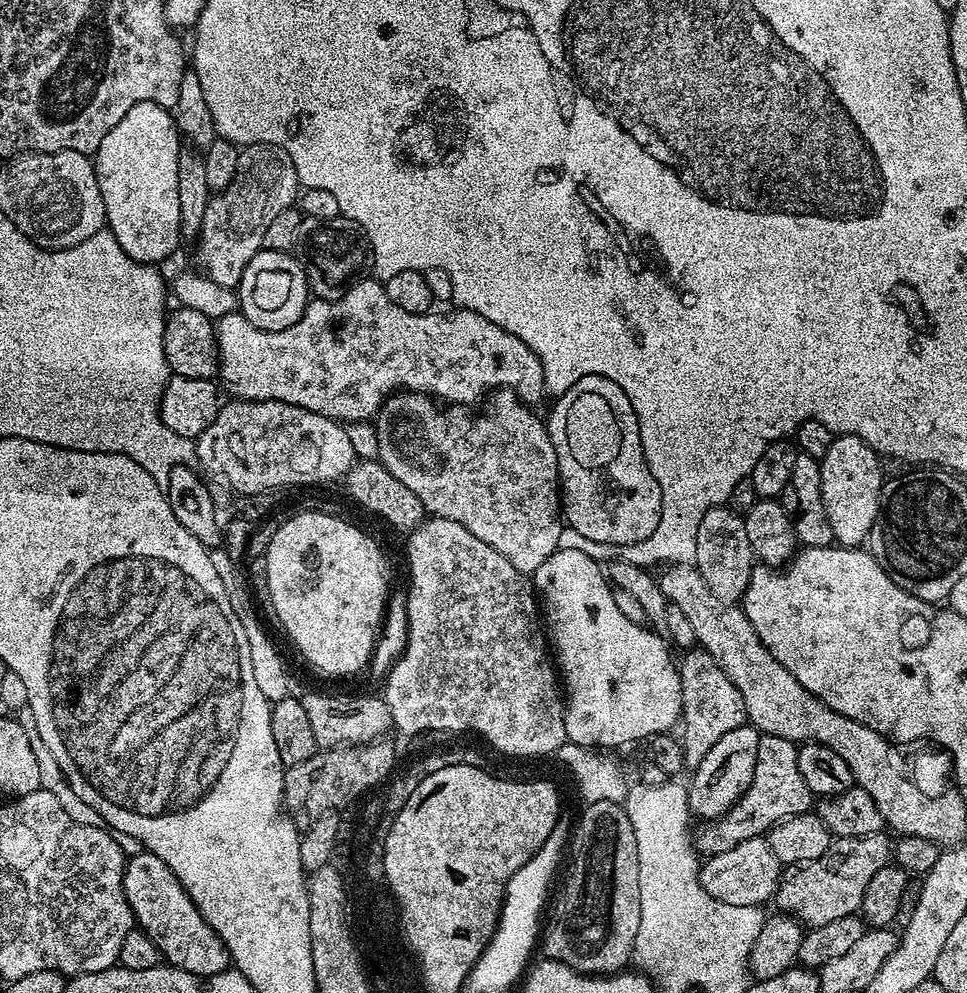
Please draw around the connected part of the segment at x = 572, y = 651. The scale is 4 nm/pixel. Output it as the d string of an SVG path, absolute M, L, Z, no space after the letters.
M561 546L538 566L534 588L542 605L546 636L562 677L567 743L607 750L632 744L635 740L647 741L660 732L671 733L675 724L677 727L682 710L682 682L674 656L672 660L673 649L661 633L626 618L626 614L618 610L614 589L605 569L596 565L595 558L587 556L580 548Z

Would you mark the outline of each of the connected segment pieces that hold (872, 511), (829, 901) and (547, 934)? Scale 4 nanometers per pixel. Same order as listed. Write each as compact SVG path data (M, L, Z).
M837 435L819 462L820 493L833 541L846 548L863 545L880 509L880 492L886 479L886 473L880 469L881 457L862 437Z
M878 832L869 836L841 836L833 839L826 854L819 858L785 867L774 895L774 904L780 907L777 909L796 917L808 928L826 926L826 922L835 922L837 918L857 915L870 878L885 868L893 855L893 845L890 840L888 844L886 837Z
M602 801L602 802L594 802L593 804L587 805L584 808L585 812L581 814L580 821L578 819L574 824L574 831L570 836L570 852L572 848L572 865L568 868L568 881L564 884L564 893L560 896L560 901L556 904L556 909L552 912L552 917L549 920L546 920L546 923L542 928L542 948L544 944L544 952L543 955L550 960L557 960L558 962L562 962L566 966L570 966L575 972L583 972L586 976L610 976L616 973L619 973L621 970L627 969L629 967L631 958L632 958L632 947L634 946L634 938L638 934L638 922L640 921L640 899L638 898L638 846L634 842L634 826L630 826L630 818L626 814L626 810L624 809L623 803L615 804L614 802Z

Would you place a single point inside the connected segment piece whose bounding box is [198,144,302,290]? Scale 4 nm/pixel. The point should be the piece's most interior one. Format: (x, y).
(234, 227)

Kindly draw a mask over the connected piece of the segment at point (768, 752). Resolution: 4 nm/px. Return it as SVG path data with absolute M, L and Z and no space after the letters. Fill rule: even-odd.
M761 735L760 753L750 786L725 816L699 825L701 828L697 830L696 836L694 832L694 847L697 853L708 858L722 854L723 851L732 850L740 842L755 836L764 836L778 822L809 811L813 804L812 791L798 771L797 745L786 738Z

